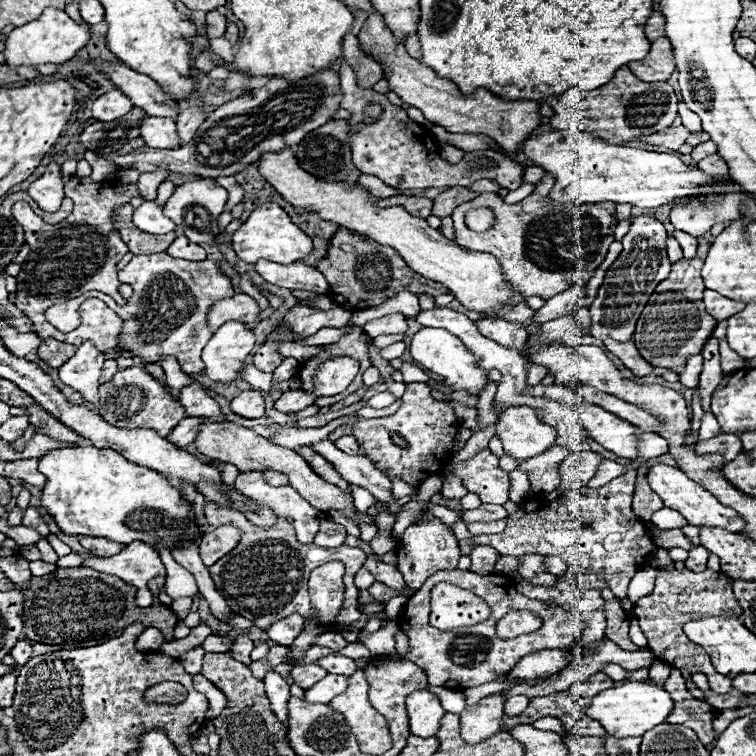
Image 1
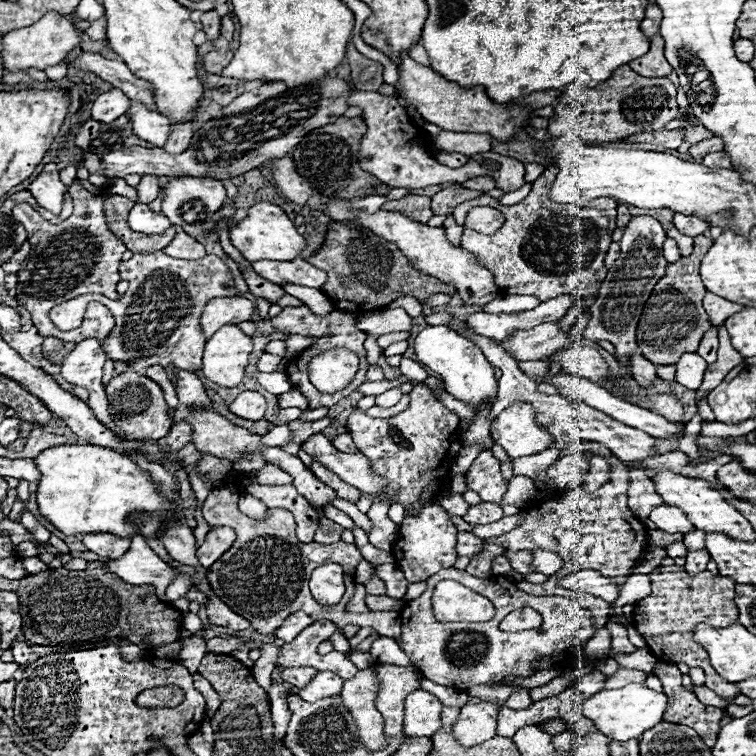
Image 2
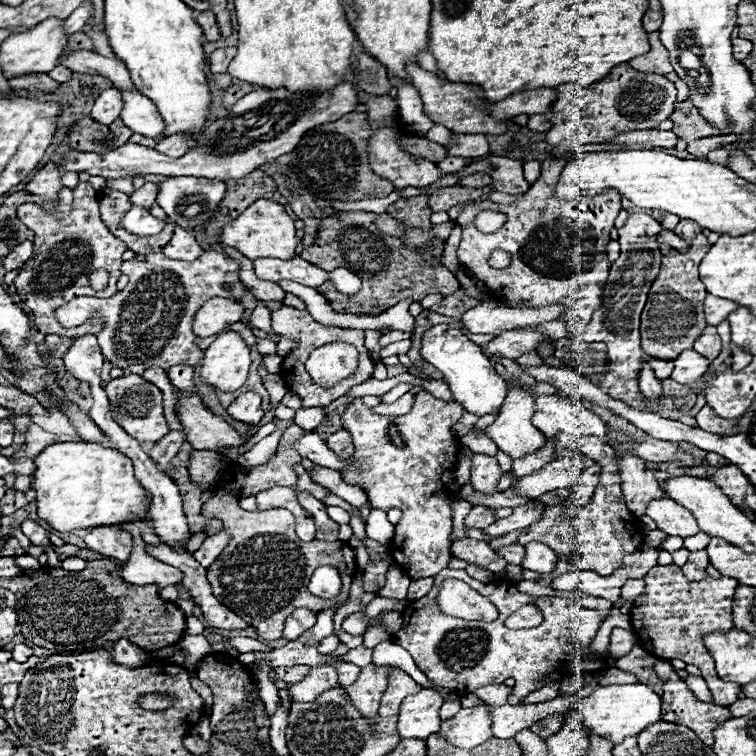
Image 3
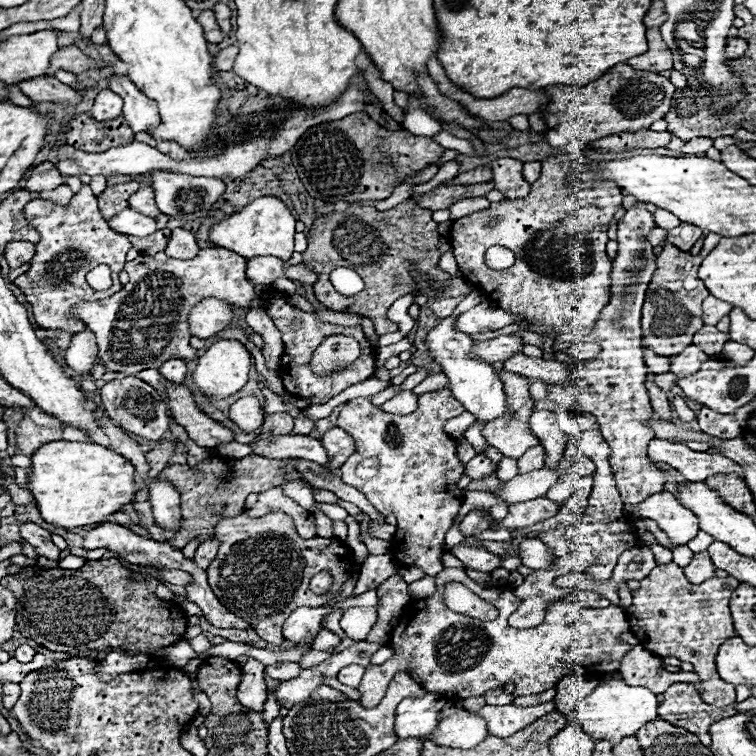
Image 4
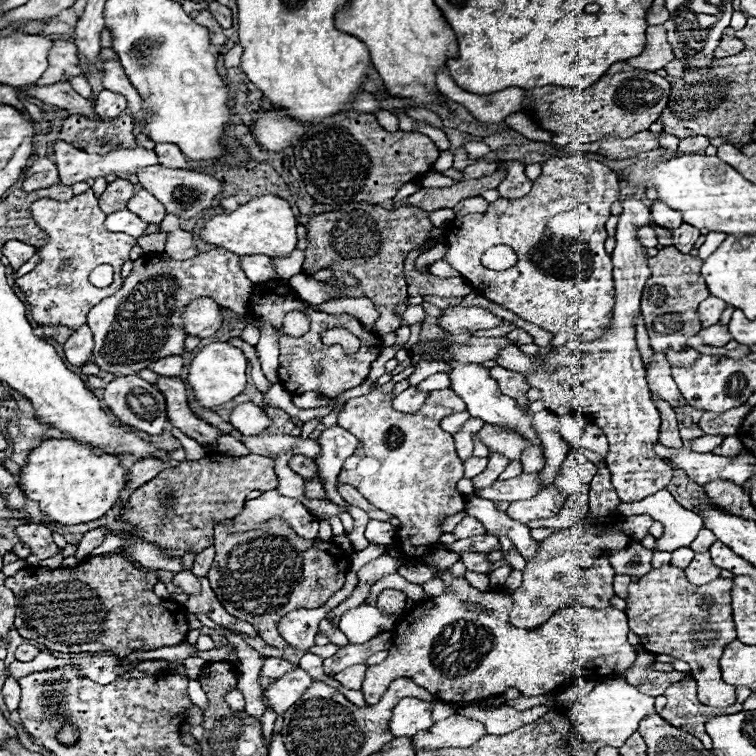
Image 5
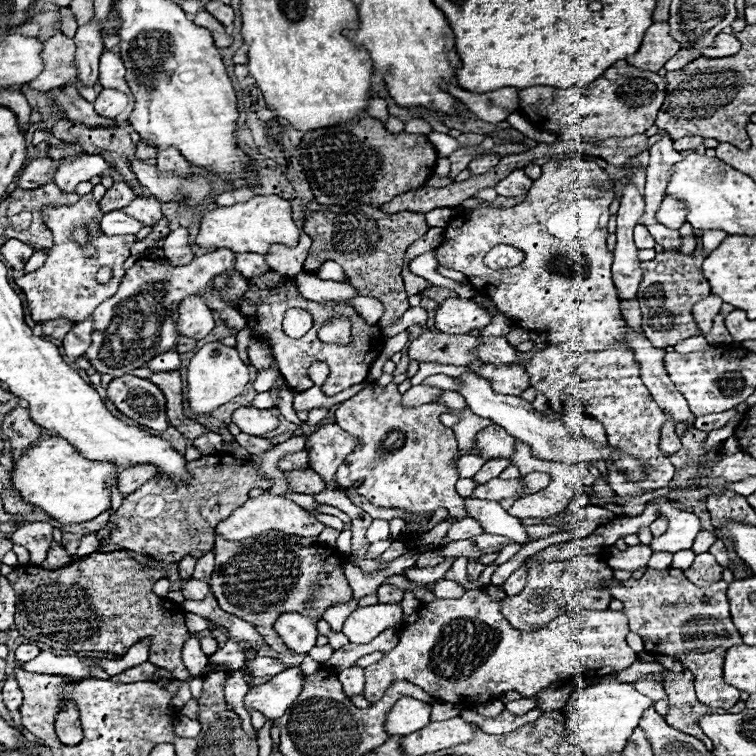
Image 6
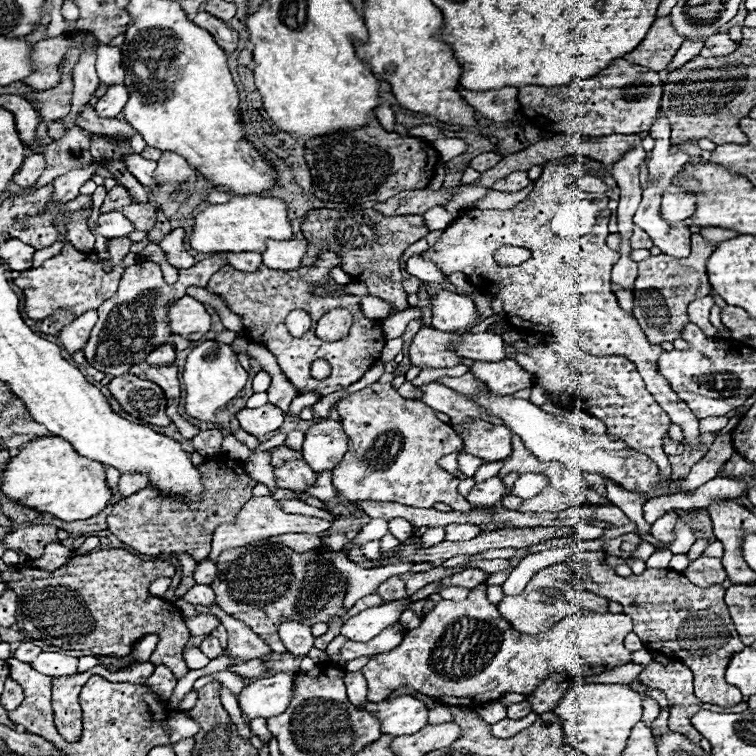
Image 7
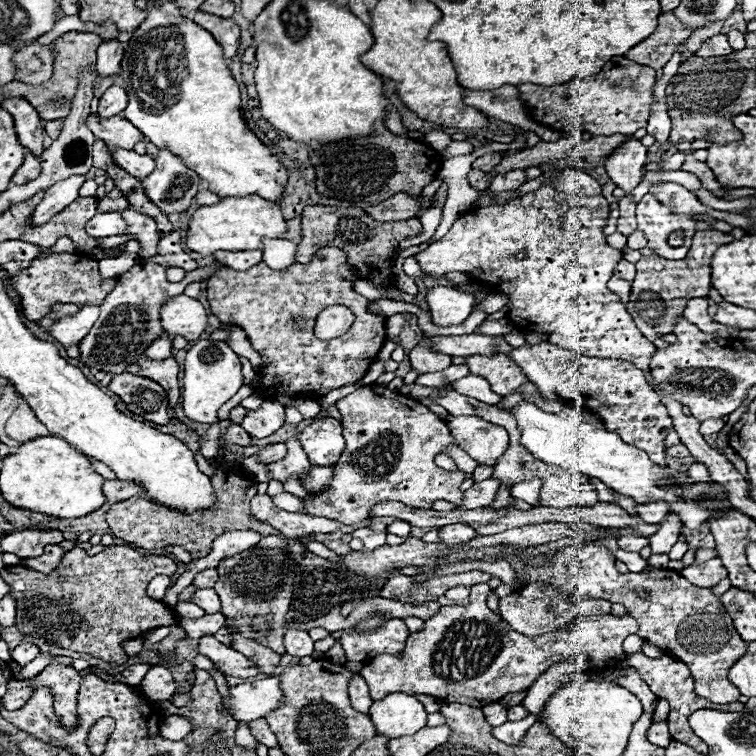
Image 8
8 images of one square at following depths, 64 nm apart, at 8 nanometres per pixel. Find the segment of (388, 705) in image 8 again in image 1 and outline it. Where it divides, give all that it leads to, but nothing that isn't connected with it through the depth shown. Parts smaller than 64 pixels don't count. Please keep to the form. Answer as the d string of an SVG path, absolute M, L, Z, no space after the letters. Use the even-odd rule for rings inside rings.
M416 690L406 696L408 708L408 726L410 734L420 738L430 738L440 728L440 718L444 716L444 708L440 700L428 690Z

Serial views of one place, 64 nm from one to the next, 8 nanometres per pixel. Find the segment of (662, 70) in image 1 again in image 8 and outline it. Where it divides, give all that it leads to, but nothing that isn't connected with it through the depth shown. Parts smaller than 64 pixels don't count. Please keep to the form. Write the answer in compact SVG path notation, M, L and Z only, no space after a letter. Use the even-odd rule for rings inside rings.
M674 12L660 14L658 28L646 40L642 40L638 46L630 48L626 52L626 58L646 64L654 70L660 70L670 60L674 48L682 40L686 40L690 34L692 34L692 30L682 26L682 22L678 22L678 18L674 18Z

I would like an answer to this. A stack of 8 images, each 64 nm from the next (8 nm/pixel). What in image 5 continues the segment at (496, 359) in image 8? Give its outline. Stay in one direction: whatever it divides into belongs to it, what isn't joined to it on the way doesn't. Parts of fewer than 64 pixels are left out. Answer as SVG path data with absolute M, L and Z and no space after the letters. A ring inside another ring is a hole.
M494 366L494 368L490 368L490 376L498 382L498 388L502 394L518 400L518 404L524 408L530 406L530 400L526 398L526 392L530 386L528 386L526 376L522 372L514 372L514 370Z

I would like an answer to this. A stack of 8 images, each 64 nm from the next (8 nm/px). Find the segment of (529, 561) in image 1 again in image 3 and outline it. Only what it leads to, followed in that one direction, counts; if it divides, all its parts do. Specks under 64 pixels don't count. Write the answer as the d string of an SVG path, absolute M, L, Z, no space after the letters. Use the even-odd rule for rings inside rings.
M518 544L502 546L502 548L498 548L496 552L498 552L498 556L502 556L506 562L522 564L522 560L524 560L524 546L518 546Z

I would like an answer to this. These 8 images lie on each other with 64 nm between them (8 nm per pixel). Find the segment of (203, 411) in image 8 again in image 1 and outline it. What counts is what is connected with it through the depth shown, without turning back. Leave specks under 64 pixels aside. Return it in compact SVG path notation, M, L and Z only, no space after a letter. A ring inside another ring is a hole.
M226 322L210 338L202 352L206 364L204 372L214 382L232 384L240 378L240 372L254 348L254 332L246 330L242 322Z

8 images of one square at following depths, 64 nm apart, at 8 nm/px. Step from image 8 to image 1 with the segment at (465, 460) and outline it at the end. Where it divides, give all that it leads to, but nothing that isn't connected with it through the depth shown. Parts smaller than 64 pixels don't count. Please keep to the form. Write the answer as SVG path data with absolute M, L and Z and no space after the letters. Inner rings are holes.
M490 450L478 452L474 458L462 464L450 464L446 472L454 472L462 478L468 492L480 496L488 504L504 504L508 500L510 480L508 474L500 470L498 458Z

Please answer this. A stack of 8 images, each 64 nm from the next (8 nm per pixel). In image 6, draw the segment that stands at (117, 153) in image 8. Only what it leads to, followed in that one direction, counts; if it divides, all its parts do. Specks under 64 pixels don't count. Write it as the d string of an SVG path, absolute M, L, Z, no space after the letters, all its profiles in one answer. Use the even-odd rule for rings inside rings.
M130 160L130 170L136 174L138 182L160 202L190 202L200 204L210 196L212 184L206 178L190 176L182 178L176 174L158 174L156 164L144 164L142 160Z

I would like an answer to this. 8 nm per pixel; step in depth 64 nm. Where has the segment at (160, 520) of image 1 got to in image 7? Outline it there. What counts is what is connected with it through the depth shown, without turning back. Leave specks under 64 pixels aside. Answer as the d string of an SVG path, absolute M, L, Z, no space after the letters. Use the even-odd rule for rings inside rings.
M44 436L26 442L20 448L20 454L6 462L2 490L6 496L14 498L14 502L38 512L50 512L64 522L92 518L102 512L110 500L104 466L100 462L82 458L66 440L58 436Z

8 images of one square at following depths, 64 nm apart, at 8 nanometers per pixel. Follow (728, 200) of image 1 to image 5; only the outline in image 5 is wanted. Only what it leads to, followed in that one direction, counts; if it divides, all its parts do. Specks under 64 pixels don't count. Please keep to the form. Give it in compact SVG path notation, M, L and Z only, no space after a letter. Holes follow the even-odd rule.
M686 224L672 230L672 234L674 234L674 246L684 254L688 254L694 248L694 244L696 244L696 240L700 236L700 232L694 226L686 226Z

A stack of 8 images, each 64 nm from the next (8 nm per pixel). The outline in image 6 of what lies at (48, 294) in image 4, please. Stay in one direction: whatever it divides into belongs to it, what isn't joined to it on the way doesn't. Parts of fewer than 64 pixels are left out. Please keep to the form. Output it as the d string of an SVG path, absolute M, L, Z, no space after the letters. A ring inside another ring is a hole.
M92 194L82 196L82 200L74 206L60 206L60 208L50 208L46 206L42 210L42 214L46 216L46 224L50 230L54 230L54 246L50 248L46 264L30 274L24 274L22 278L16 280L16 286L26 294L28 300L28 310L32 320L36 322L46 322L46 320L54 320L54 318L68 318L70 322L80 322L86 316L90 316L94 312L94 308L106 300L112 298L114 292L120 286L120 280L124 276L124 268L122 262L130 256L130 248L136 242L134 236L106 236L100 234L98 238L92 236L92 244L86 248L80 248L72 238L72 230L78 224L88 226L90 220L100 222L102 212L98 208L98 204L94 202ZM102 266L110 266L112 268L112 280L106 284L100 284L96 280L96 274Z

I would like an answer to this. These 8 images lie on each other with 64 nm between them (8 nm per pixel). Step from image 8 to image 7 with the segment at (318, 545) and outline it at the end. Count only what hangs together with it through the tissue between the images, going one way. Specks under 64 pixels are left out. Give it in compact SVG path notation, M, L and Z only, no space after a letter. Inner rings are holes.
M318 546L314 548L314 552L322 552L322 556L326 560L330 560L338 570L342 570L348 576L348 592L344 598L344 608L350 610L354 606L356 600L376 592L376 588L390 576L400 576L406 574L412 564L410 562L396 562L396 564L388 564L388 566L380 566L380 568L362 568L358 564L354 564L352 560L348 560L344 554L328 550L326 546Z

